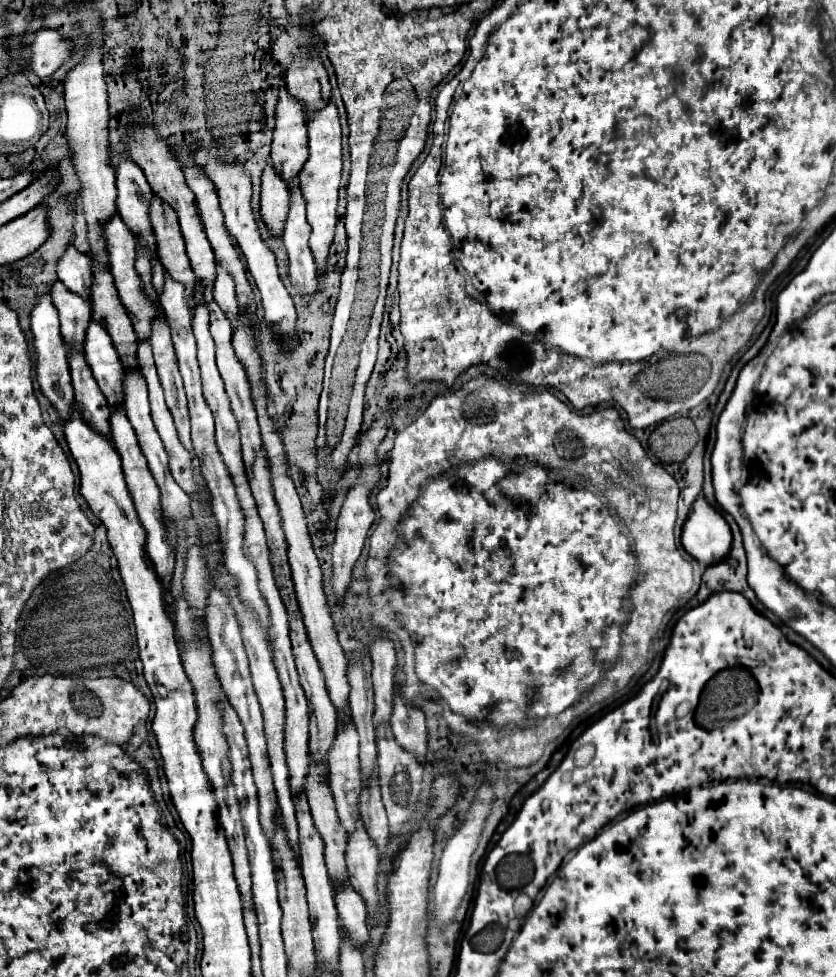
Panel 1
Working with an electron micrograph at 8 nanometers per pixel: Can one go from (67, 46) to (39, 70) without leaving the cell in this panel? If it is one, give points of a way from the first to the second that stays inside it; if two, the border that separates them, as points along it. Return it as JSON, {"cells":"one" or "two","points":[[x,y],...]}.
{"cells":"one","points":[[46,70]]}

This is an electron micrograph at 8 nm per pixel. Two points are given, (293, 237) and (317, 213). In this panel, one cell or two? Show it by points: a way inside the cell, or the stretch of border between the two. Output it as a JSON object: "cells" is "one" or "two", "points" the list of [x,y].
{"cells":"two","points":[[298,183],[302,196],[306,201],[309,227],[312,227],[309,245],[319,275]]}

